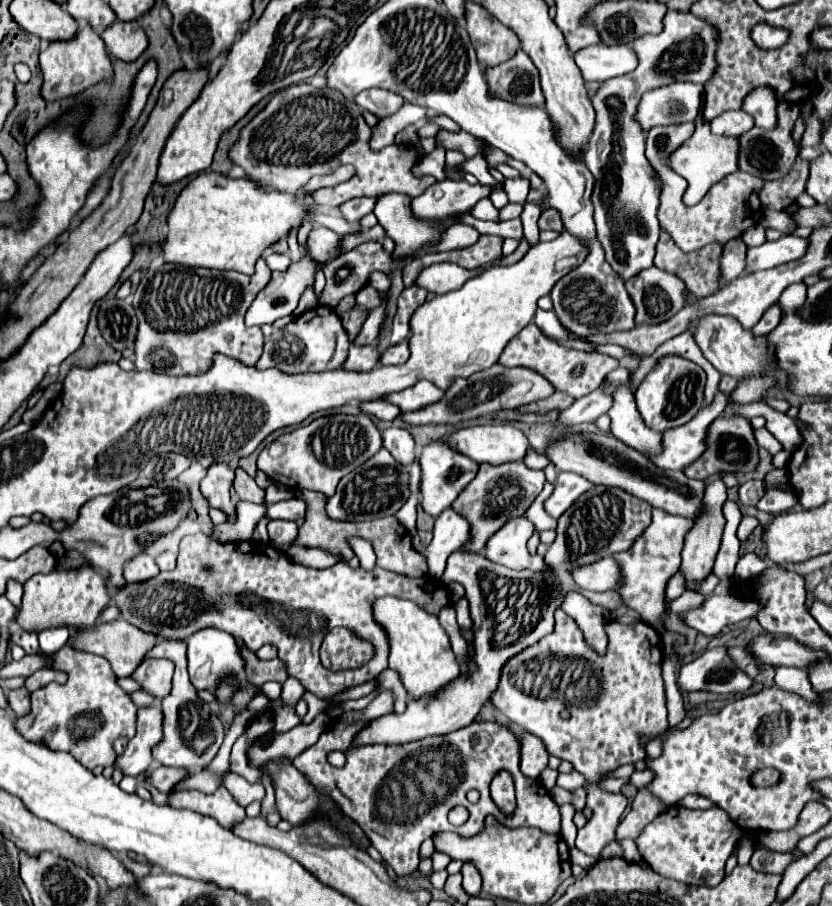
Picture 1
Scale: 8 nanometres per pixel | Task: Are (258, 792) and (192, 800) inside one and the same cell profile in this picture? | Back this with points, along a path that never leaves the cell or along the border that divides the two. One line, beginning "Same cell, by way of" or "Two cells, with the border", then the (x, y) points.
Two cells, with the border (221, 785), (223, 786), (223, 788), (226, 788), (228, 792), (230, 792), (230, 794), (236, 799), (236, 802), (240, 803), (240, 806), (245, 807)

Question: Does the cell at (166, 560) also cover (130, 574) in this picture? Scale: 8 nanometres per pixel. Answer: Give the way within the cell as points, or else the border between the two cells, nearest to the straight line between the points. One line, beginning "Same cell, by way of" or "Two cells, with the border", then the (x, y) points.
Two cells, with the border (154, 554), (156, 564), (159, 566), (159, 571)

